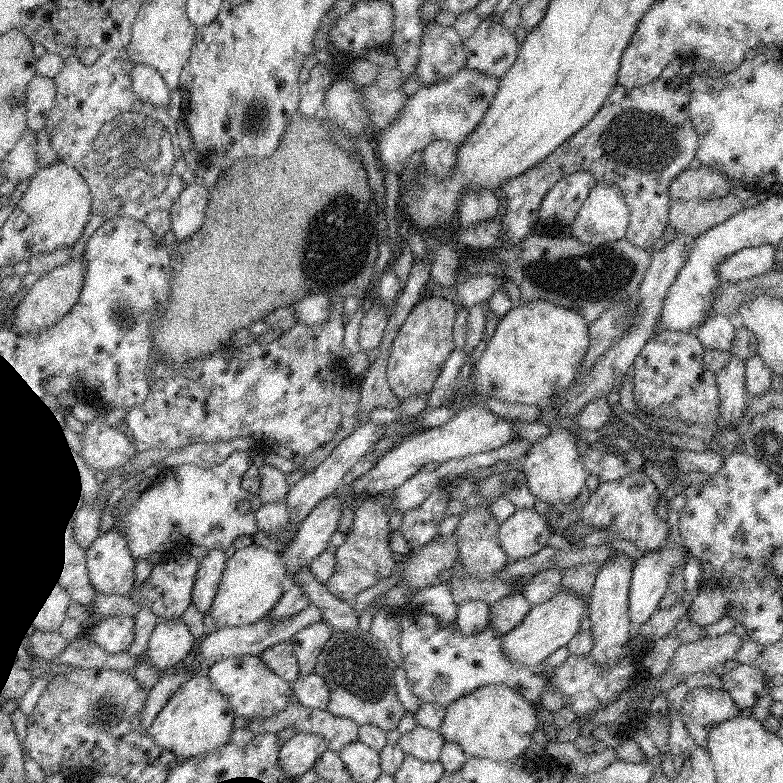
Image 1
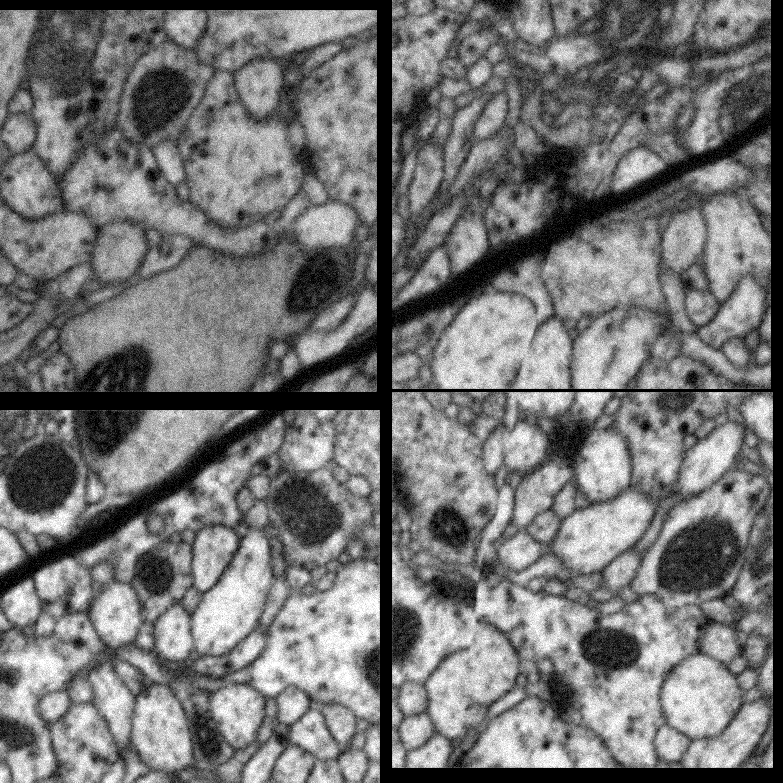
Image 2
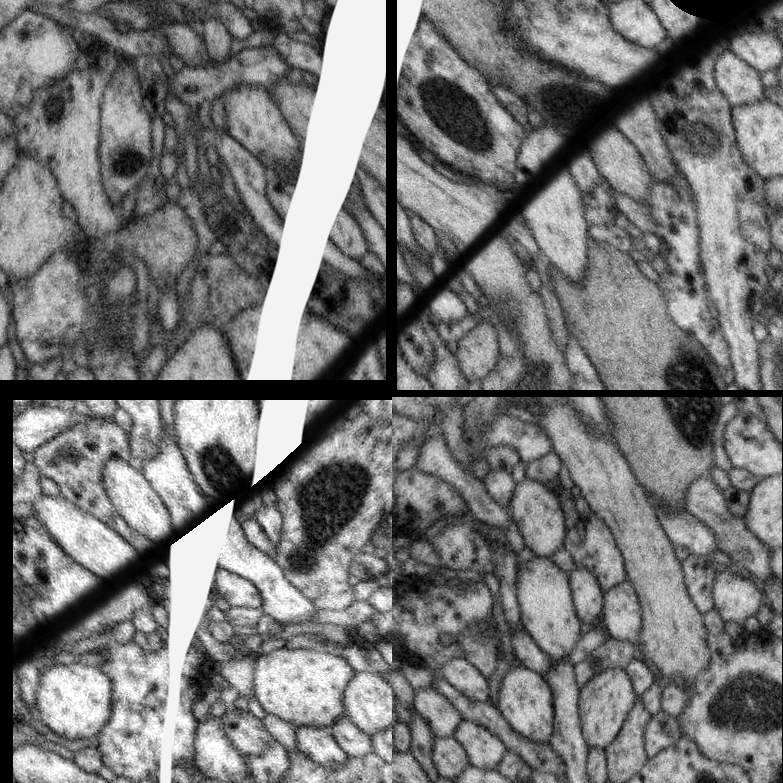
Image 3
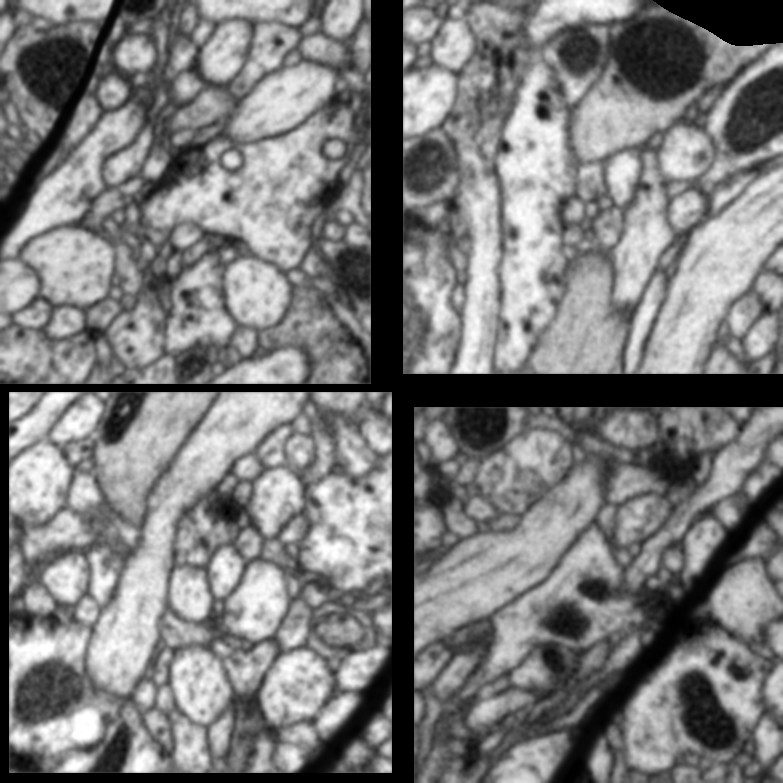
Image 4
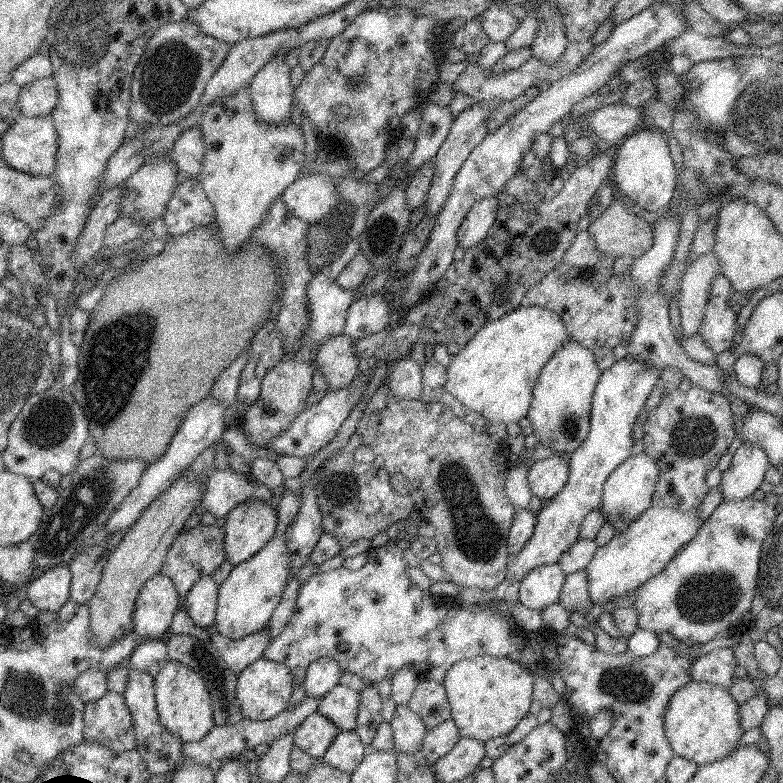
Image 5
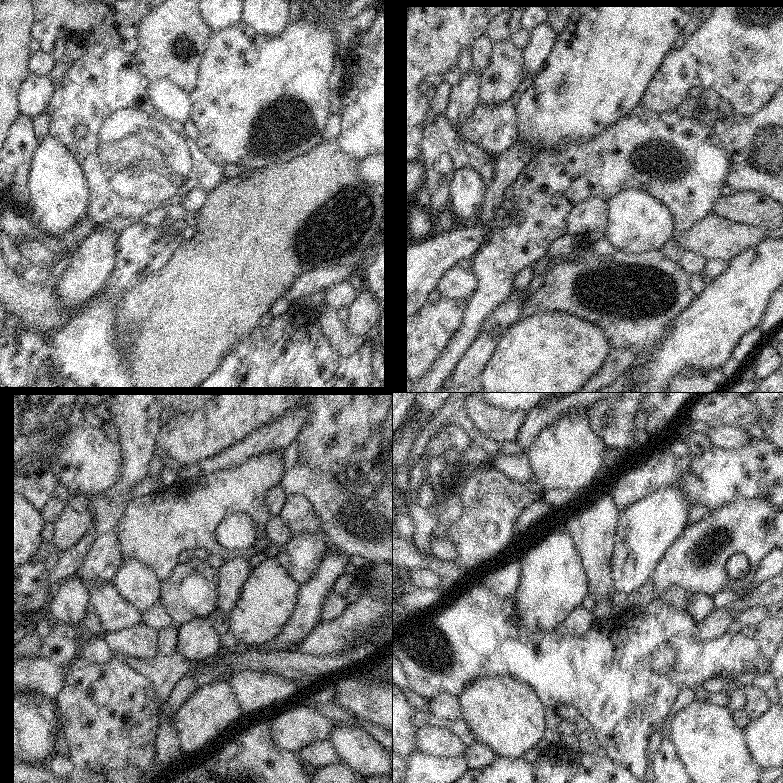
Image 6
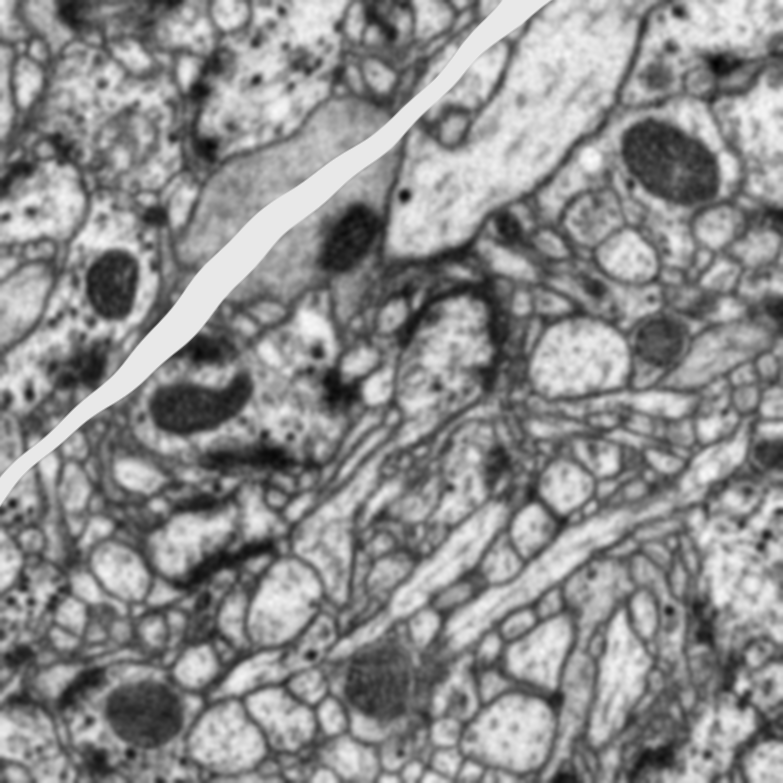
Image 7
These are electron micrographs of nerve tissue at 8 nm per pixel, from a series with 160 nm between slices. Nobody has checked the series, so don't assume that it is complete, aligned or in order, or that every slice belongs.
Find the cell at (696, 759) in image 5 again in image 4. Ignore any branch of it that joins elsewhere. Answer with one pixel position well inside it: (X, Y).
(257, 294)

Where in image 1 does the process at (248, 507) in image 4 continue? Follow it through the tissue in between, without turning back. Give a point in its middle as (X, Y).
(204, 589)

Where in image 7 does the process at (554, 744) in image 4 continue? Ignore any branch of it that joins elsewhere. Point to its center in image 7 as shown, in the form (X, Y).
(582, 357)

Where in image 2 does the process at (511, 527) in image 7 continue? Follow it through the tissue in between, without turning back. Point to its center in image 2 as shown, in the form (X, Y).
(527, 445)

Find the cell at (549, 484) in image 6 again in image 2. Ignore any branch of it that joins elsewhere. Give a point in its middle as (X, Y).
(539, 383)

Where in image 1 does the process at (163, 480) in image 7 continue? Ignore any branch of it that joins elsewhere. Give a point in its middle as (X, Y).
(102, 447)

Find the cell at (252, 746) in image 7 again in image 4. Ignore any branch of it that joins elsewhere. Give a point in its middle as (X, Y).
(200, 688)

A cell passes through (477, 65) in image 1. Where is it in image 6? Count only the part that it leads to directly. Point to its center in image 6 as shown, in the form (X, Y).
(504, 70)

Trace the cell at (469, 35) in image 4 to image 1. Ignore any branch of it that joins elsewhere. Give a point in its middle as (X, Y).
(42, 92)

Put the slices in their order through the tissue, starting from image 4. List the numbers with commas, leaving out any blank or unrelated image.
4, 3, 5, 2, 6, 1, 7

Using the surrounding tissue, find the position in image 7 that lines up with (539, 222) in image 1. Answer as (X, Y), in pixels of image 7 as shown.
(571, 231)

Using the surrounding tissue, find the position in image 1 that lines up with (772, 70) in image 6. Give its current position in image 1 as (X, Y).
(747, 33)

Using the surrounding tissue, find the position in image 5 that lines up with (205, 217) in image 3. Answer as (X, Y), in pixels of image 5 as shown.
(571, 234)

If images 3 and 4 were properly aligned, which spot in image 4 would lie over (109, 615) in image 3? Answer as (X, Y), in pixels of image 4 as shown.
(219, 219)

